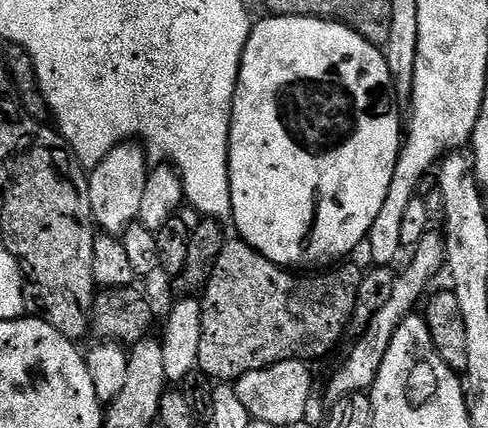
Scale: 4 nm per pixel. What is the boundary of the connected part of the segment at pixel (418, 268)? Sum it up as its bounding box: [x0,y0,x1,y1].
[327,231,447,399]

